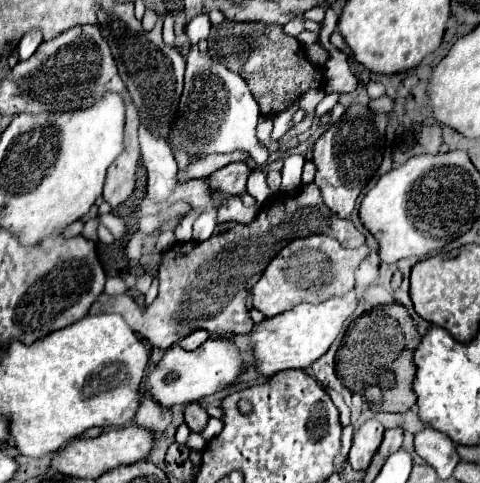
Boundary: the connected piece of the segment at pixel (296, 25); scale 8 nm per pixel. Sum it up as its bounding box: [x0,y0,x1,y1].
[284,16,306,36]

